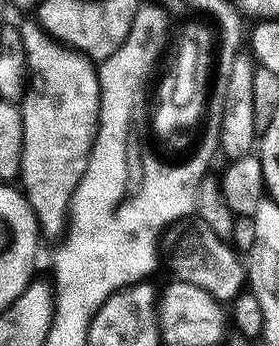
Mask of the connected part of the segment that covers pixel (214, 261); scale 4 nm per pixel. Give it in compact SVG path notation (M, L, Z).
M194 221L174 239L170 247L170 271L175 280L204 289L219 301L233 301L246 283L246 268L239 252L227 240L216 237L208 225Z

